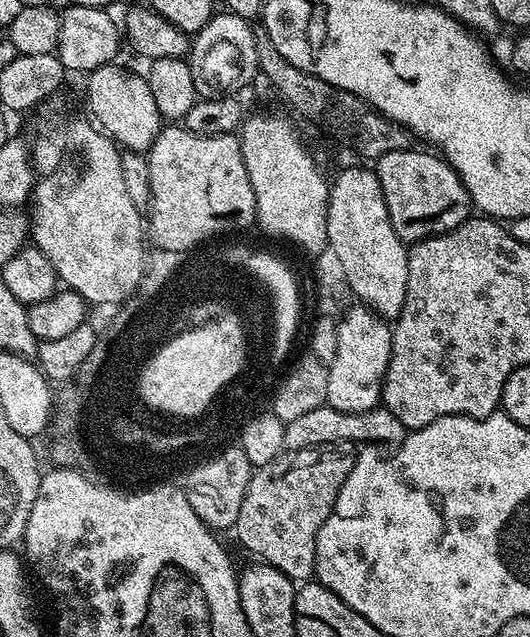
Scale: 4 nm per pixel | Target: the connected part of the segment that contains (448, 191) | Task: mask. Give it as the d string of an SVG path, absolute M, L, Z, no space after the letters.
M396 150L375 160L377 179L383 188L383 200L387 200L391 224L406 244L451 232L471 217L469 193L463 180L459 180L444 157L425 150Z

